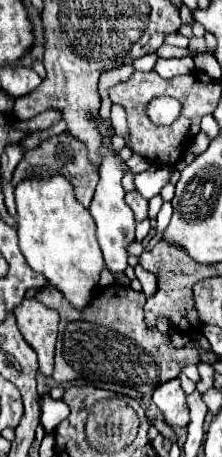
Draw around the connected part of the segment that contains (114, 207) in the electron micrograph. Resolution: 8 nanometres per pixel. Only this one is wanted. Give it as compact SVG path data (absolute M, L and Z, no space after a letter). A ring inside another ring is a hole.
M99 119L99 129L103 135L103 153L101 153L103 163L99 169L101 179L99 179L99 185L97 185L97 191L95 191L95 197L91 201L89 211L97 223L97 239L99 239L107 269L113 273L123 273L127 269L127 259L129 259L127 247L135 241L135 225L137 223L135 223L133 211L125 203L125 191L121 187L121 177L123 177L123 171L127 171L127 165L123 159L115 157L115 153L111 153L109 143L107 143L107 125L103 123L103 119Z

